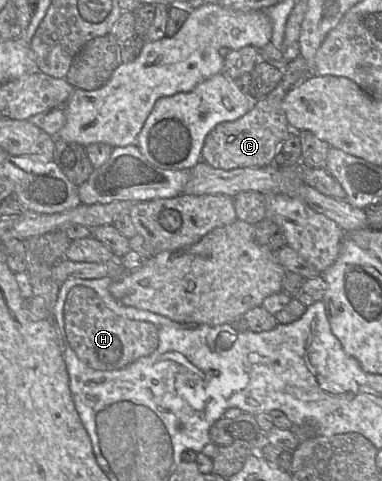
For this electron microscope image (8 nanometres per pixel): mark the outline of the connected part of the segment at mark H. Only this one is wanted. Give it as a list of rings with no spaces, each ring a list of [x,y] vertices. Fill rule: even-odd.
[[[72,287],[66,297],[63,314],[65,334],[71,348],[82,362],[95,370],[121,369],[150,355],[158,346],[157,326],[115,314],[90,287]]]

